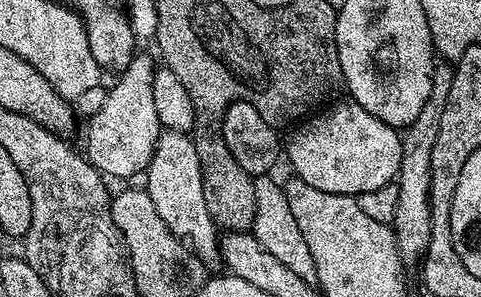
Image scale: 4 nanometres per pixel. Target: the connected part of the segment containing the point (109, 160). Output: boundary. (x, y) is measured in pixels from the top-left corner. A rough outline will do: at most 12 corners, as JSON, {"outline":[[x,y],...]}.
{"outline":[[149,56],[108,85],[83,155],[106,177],[140,177],[162,127]]}

